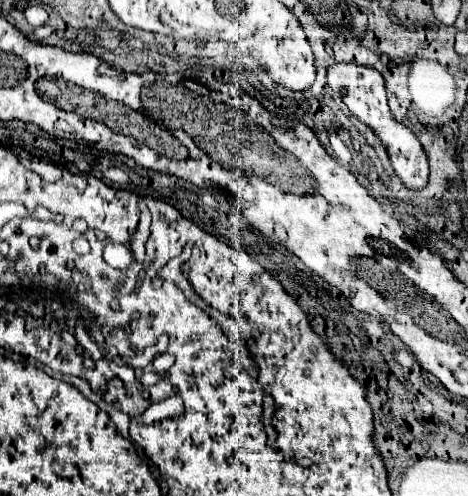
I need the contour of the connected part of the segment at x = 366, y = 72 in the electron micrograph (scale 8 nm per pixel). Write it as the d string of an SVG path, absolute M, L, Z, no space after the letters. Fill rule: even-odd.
M351 63L334 64L328 68L328 86L340 94L342 102L348 106L348 110L360 122L370 126L372 132L380 138L380 142L384 144L384 148L390 156L392 168L394 168L396 176L402 180L402 184L408 190L422 192L428 184L428 174L430 174L426 152L424 152L420 140L416 138L416 134L410 128L404 128L404 124L400 124L398 120L394 120L394 114L390 112L390 106L388 106L382 74L370 66L358 66L358 64Z

